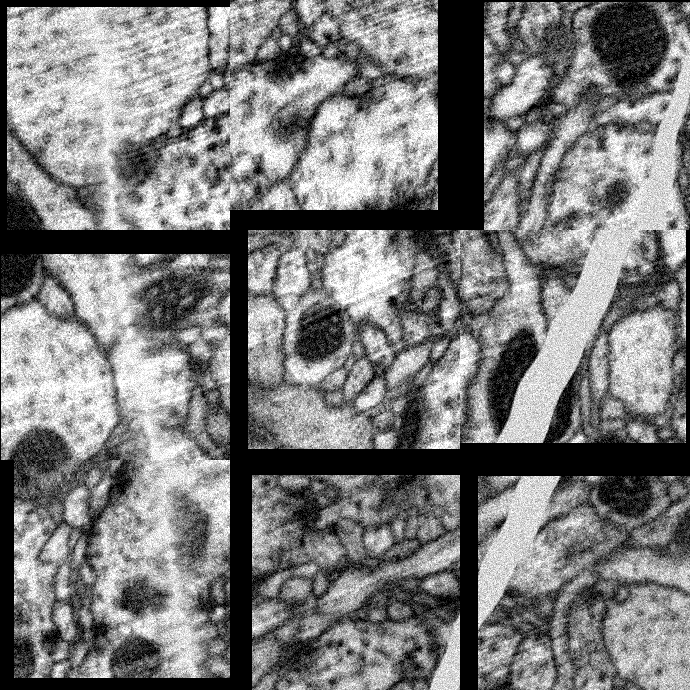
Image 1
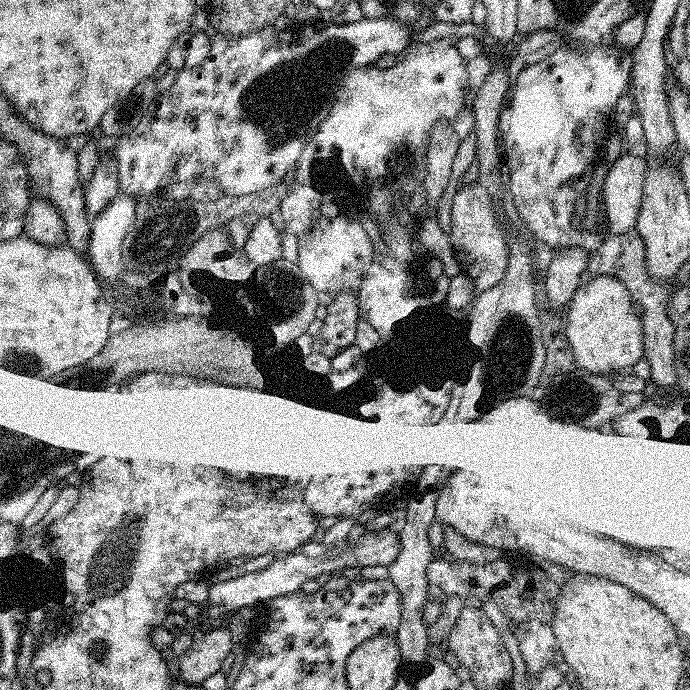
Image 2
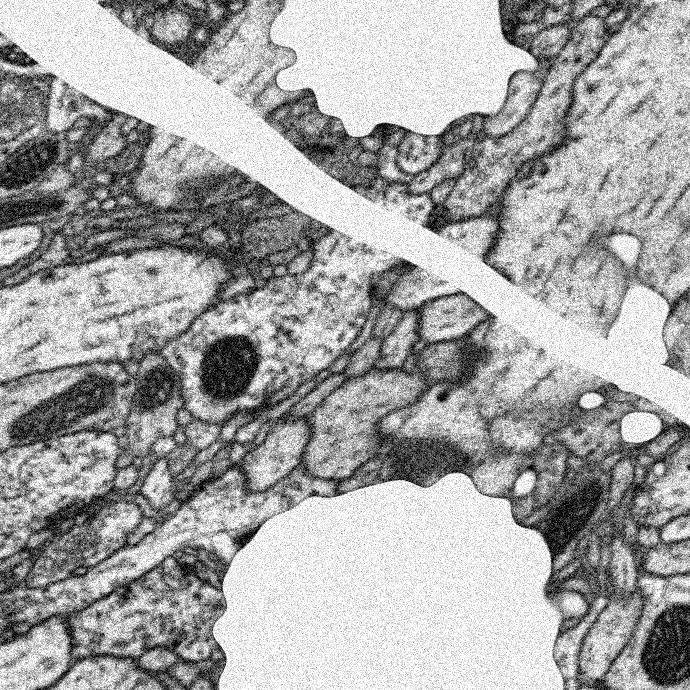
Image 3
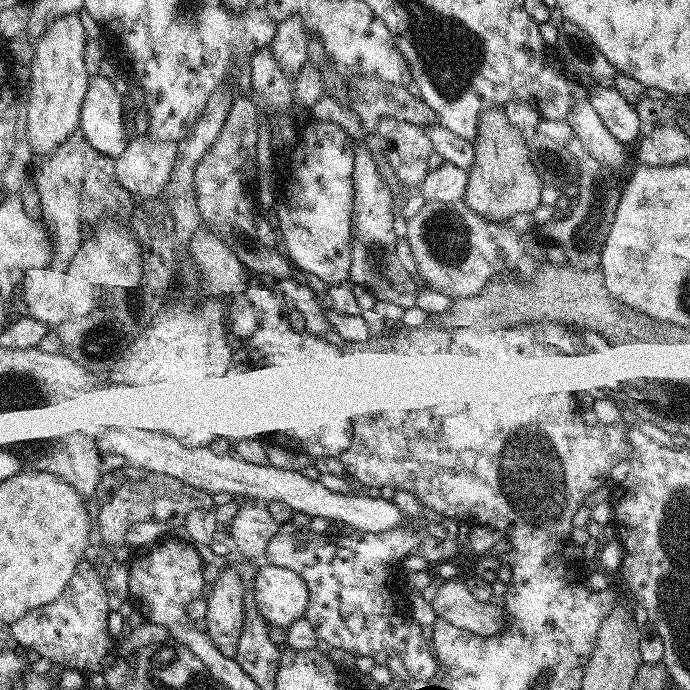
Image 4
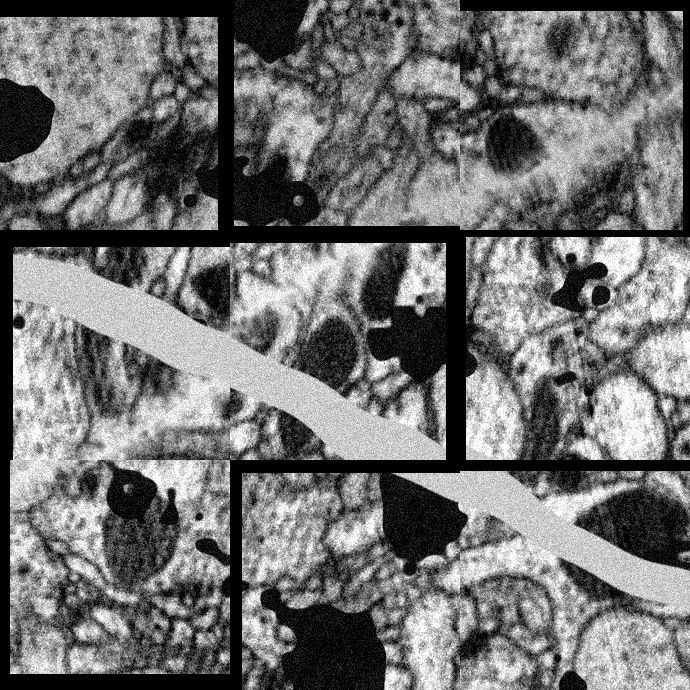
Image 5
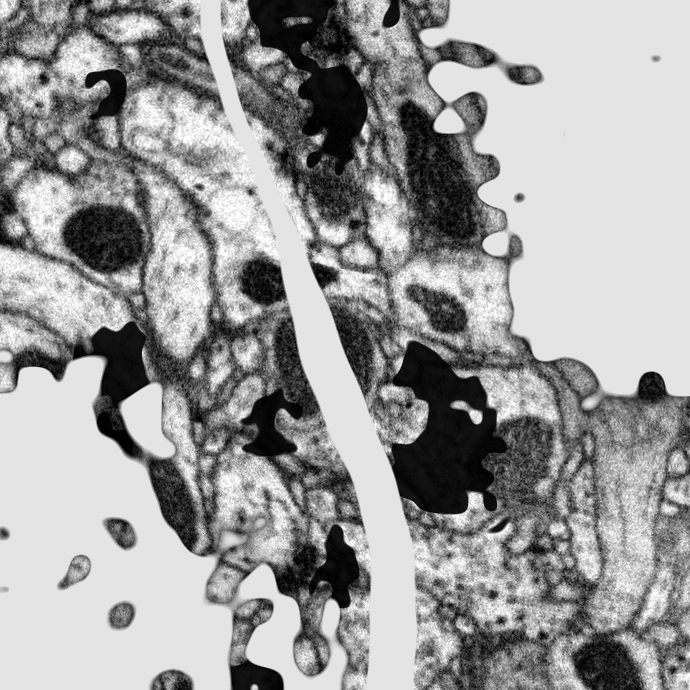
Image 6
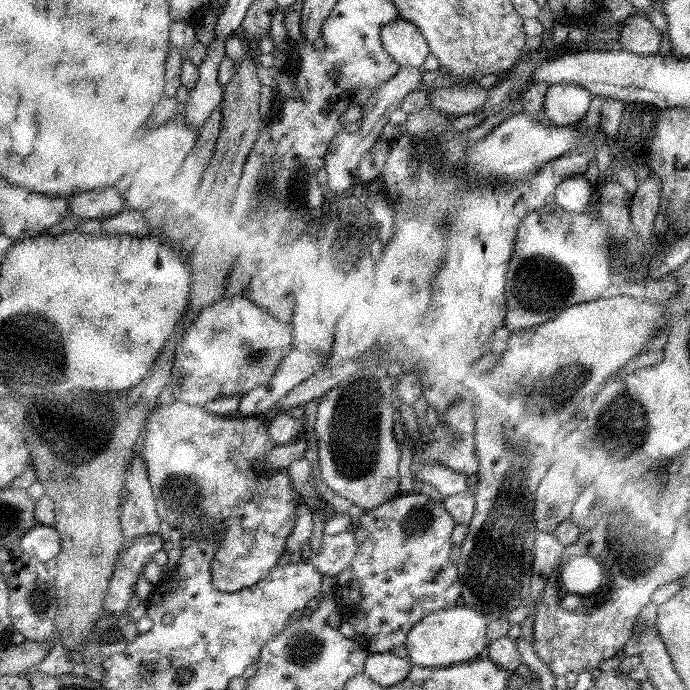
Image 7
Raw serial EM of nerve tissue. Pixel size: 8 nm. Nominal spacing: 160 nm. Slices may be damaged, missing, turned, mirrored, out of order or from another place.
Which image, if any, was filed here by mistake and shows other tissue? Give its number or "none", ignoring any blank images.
3

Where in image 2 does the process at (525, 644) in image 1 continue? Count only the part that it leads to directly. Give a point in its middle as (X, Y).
(478, 644)

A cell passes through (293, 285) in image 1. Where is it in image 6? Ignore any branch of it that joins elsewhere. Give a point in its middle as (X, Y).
(358, 256)

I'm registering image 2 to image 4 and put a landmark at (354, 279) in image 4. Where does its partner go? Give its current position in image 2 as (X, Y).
(359, 343)

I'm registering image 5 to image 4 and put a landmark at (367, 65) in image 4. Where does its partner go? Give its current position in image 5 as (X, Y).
(350, 170)

